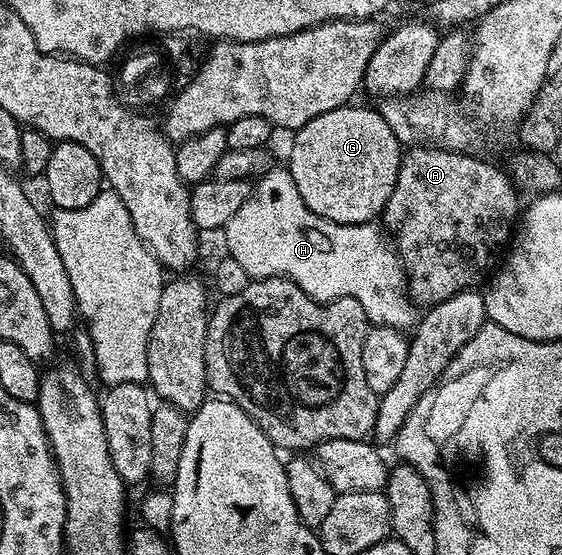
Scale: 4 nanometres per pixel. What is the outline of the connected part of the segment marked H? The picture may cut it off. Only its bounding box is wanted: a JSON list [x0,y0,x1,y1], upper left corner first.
[224,166,420,333]

